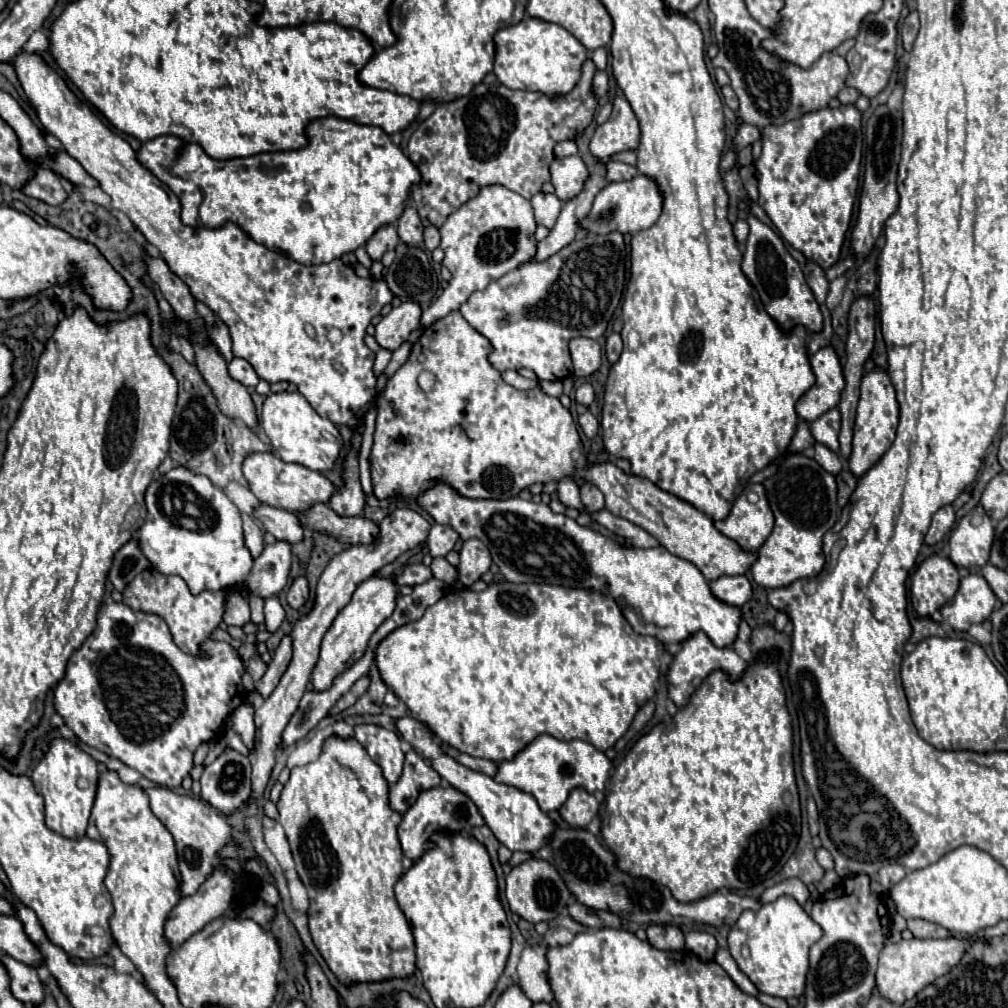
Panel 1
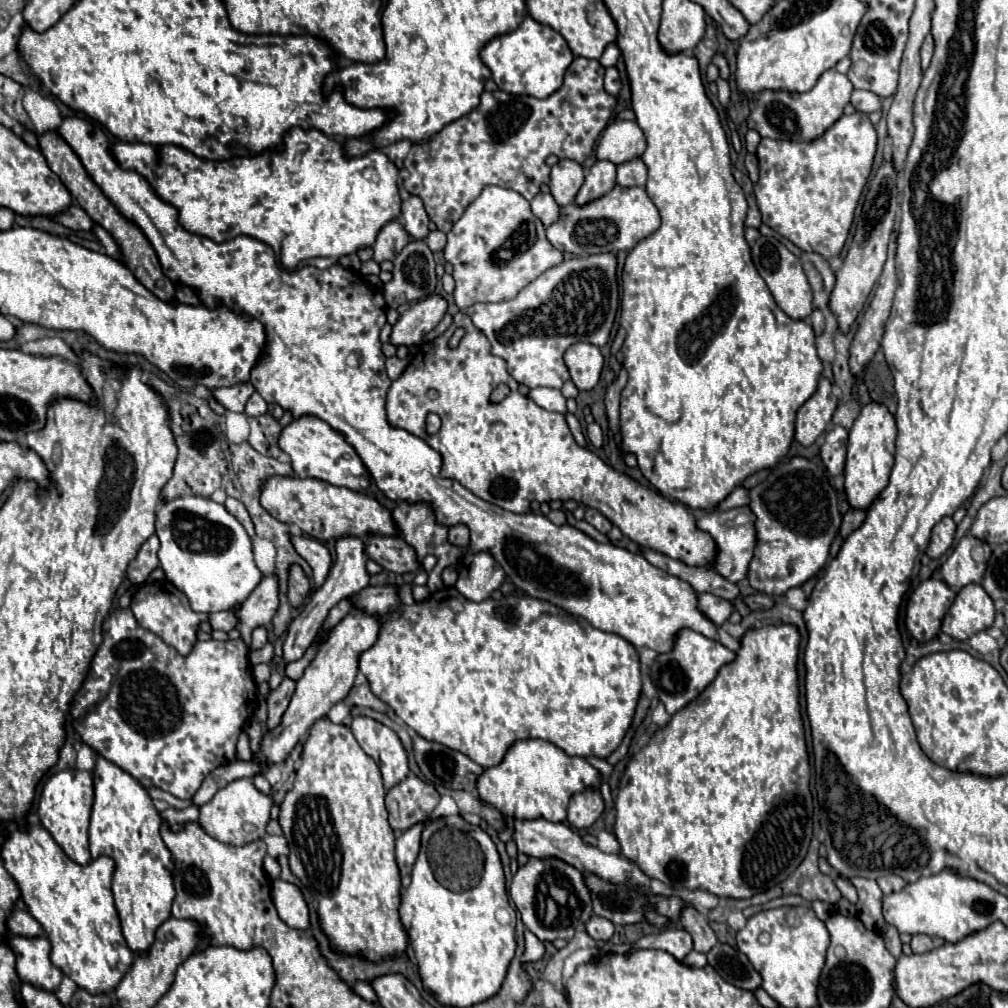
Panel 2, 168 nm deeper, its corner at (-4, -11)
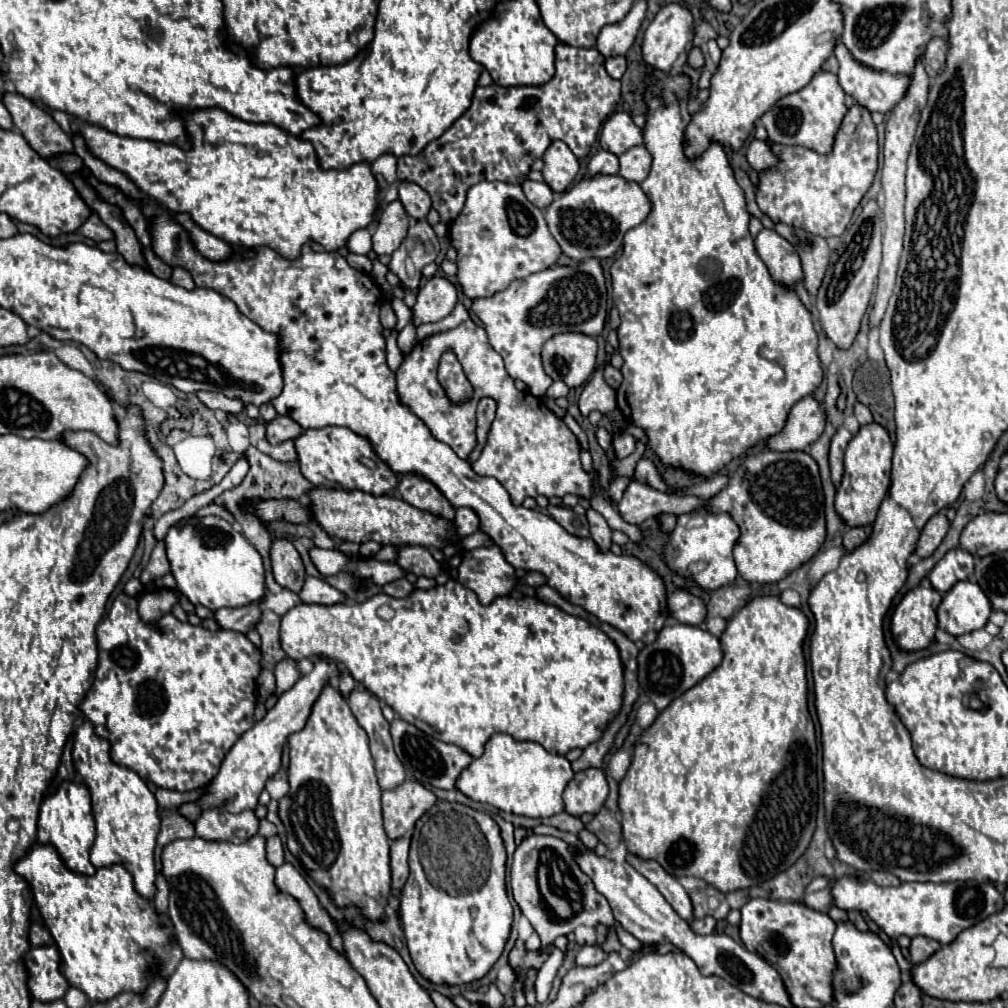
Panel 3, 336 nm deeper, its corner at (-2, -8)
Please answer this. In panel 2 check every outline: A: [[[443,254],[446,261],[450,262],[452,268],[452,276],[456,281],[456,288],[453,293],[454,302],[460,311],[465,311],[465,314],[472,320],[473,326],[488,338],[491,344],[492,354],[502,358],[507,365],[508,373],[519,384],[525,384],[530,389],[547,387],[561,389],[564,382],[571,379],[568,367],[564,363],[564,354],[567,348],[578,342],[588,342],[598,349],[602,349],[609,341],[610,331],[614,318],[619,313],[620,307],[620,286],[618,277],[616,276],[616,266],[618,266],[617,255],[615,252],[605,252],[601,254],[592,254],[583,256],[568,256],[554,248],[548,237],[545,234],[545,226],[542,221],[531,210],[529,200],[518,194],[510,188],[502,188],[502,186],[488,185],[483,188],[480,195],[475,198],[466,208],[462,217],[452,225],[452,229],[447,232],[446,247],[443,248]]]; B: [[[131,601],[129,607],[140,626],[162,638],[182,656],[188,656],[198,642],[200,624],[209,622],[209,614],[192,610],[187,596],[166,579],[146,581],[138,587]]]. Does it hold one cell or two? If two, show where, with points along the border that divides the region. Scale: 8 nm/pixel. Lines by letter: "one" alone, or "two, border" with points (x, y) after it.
A: two, border (566, 256), (530, 281), (513, 297), (473, 303), (464, 310)
B: one

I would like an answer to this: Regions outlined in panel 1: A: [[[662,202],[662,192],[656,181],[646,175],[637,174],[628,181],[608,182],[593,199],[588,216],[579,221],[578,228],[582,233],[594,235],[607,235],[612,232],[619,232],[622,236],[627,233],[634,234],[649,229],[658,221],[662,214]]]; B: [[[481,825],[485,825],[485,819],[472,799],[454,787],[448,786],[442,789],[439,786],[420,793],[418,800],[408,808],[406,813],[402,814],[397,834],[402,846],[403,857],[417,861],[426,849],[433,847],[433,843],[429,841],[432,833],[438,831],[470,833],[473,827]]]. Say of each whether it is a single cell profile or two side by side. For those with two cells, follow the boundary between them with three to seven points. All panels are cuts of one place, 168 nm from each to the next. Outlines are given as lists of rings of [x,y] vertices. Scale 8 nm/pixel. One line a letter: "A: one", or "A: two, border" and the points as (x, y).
A: one
B: one

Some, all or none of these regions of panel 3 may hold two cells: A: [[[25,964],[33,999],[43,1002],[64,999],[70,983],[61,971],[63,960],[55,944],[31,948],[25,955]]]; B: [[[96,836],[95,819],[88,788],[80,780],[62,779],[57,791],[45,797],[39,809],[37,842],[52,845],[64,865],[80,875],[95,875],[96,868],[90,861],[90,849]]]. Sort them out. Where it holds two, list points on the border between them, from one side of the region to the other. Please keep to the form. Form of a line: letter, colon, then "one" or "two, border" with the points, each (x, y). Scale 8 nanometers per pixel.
A: one
B: one

